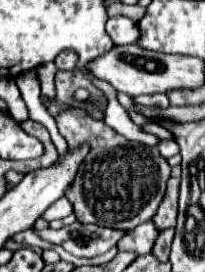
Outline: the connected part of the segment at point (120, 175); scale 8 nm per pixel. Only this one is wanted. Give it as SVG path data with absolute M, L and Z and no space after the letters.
M72 107L64 109L56 117L60 135L68 141L68 147L90 143L92 149L82 161L74 183L70 185L66 199L74 207L74 215L80 223L94 223L114 229L134 229L140 223L154 217L160 201L166 193L166 181L170 179L170 165L156 147L146 147L136 141L128 141L104 121L94 119L88 109Z

